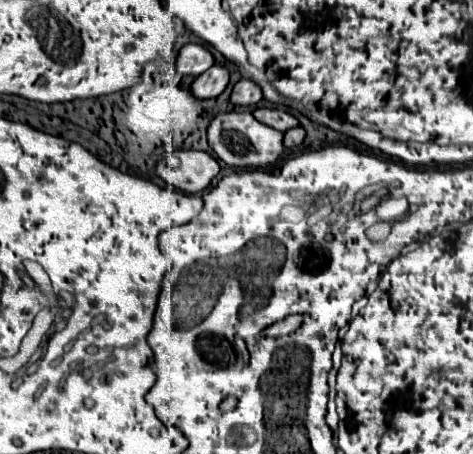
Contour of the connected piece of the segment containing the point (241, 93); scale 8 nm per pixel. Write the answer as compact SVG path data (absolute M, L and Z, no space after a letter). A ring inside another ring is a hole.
M240 80L234 86L230 100L234 104L240 104L240 106L256 106L262 100L262 90L252 80Z

